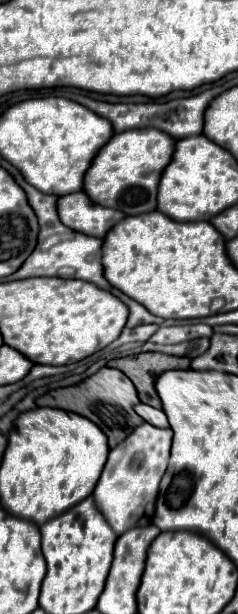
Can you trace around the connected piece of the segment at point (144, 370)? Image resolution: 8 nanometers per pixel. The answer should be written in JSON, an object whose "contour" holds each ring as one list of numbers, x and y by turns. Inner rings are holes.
{"contour":[[146,352,146,354,138,354,138,356,116,358,116,360,110,360,108,366,122,370,134,382,140,402,162,408,162,402,154,388,156,378,166,370,190,368,190,358,186,358,186,356,178,358,178,356,168,356,168,354,156,356,156,354,160,354,160,352]]}

